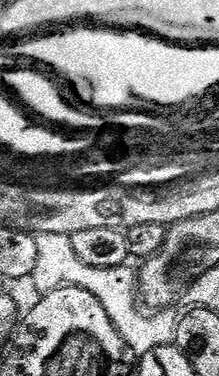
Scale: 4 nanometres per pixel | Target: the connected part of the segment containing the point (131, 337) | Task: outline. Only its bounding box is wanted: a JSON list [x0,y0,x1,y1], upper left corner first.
[30,233,178,355]

